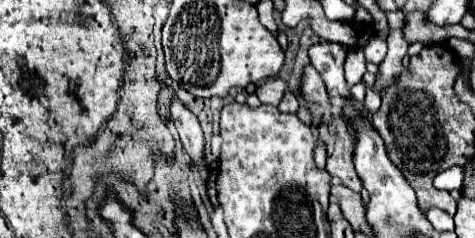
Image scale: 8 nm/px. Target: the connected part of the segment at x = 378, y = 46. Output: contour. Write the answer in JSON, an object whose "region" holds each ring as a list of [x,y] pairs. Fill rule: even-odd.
{"region":[[[375,36],[375,38],[363,48],[363,52],[365,52],[365,60],[367,60],[367,62],[379,66],[379,64],[383,62],[385,54],[387,54],[387,44],[385,44],[379,36]]]}

